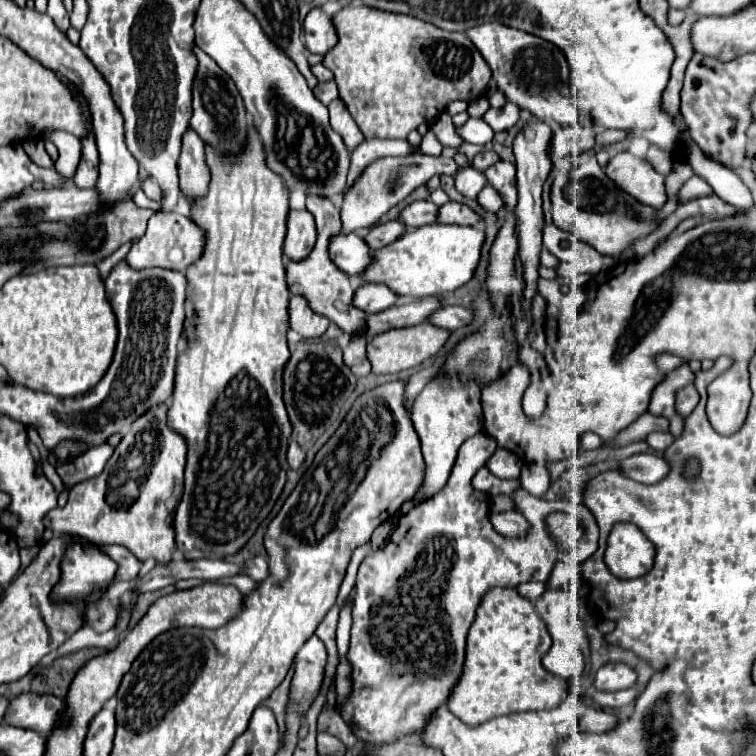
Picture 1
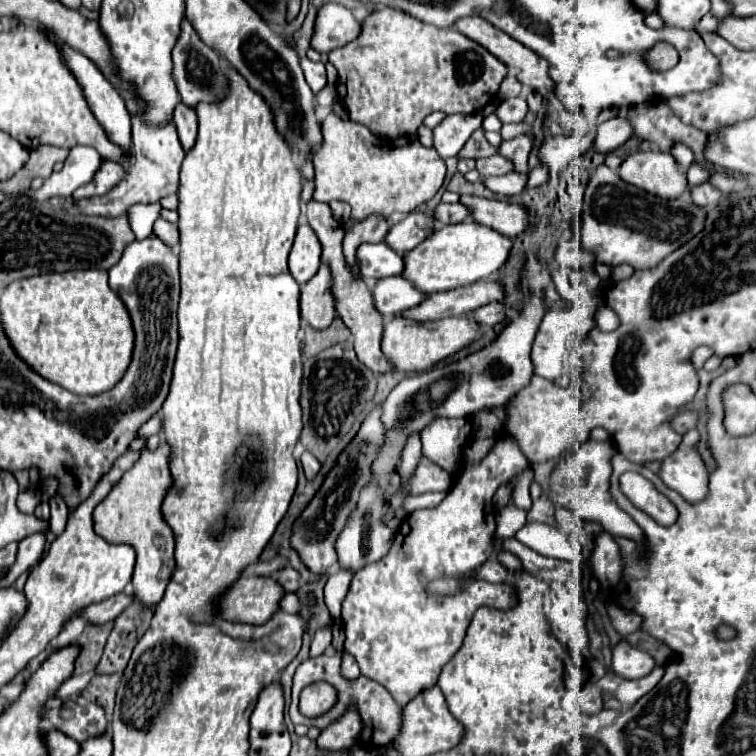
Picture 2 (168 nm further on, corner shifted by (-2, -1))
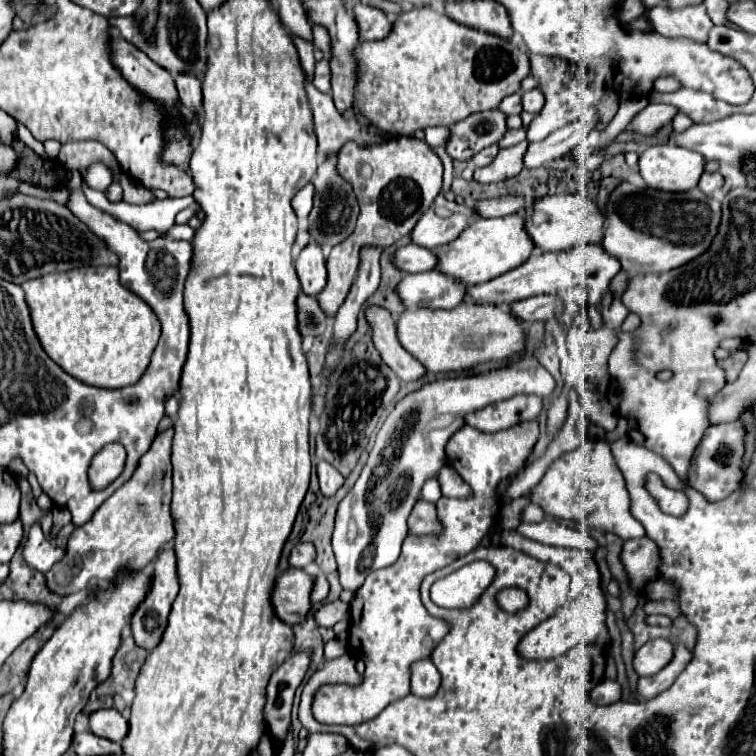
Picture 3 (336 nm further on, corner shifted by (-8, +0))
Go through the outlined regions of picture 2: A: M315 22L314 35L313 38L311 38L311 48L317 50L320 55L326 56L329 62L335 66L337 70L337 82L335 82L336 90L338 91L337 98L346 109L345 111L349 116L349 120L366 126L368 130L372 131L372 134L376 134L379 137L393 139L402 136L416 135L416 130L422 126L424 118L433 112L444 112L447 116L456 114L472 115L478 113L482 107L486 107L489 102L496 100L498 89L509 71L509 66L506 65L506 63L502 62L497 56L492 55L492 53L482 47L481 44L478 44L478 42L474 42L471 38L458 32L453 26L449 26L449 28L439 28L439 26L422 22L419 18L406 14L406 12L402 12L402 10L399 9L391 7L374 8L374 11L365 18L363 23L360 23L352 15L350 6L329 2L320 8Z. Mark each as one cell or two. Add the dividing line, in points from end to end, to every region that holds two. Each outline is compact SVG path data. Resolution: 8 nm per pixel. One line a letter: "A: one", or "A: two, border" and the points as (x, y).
A: two, border (363, 23), (362, 29), (356, 38), (332, 49), (325, 55)

